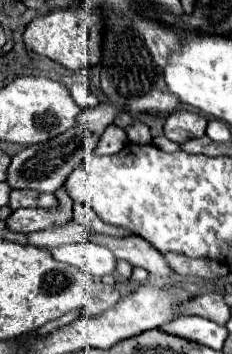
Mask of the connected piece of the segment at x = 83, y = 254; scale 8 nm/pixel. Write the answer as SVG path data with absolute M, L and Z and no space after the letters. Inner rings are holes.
M76 243L76 245L64 245L52 249L52 255L58 261L70 263L84 273L92 275L94 279L100 279L102 275L116 271L116 255L110 253L110 249L104 249L96 243Z

